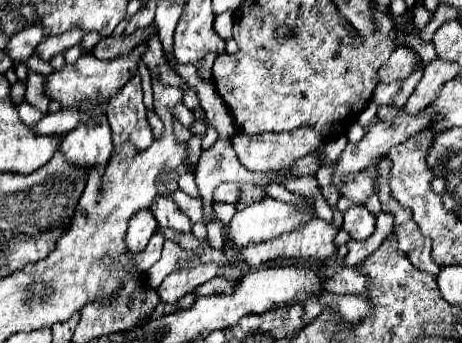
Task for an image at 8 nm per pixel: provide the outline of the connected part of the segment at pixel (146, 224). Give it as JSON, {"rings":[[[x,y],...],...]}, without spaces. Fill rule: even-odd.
{"rings":[[[149,209],[137,211],[137,215],[133,215],[133,219],[129,223],[129,229],[125,233],[127,249],[133,251],[133,253],[143,251],[155,231],[157,231],[157,221],[155,221],[153,213]]]}

